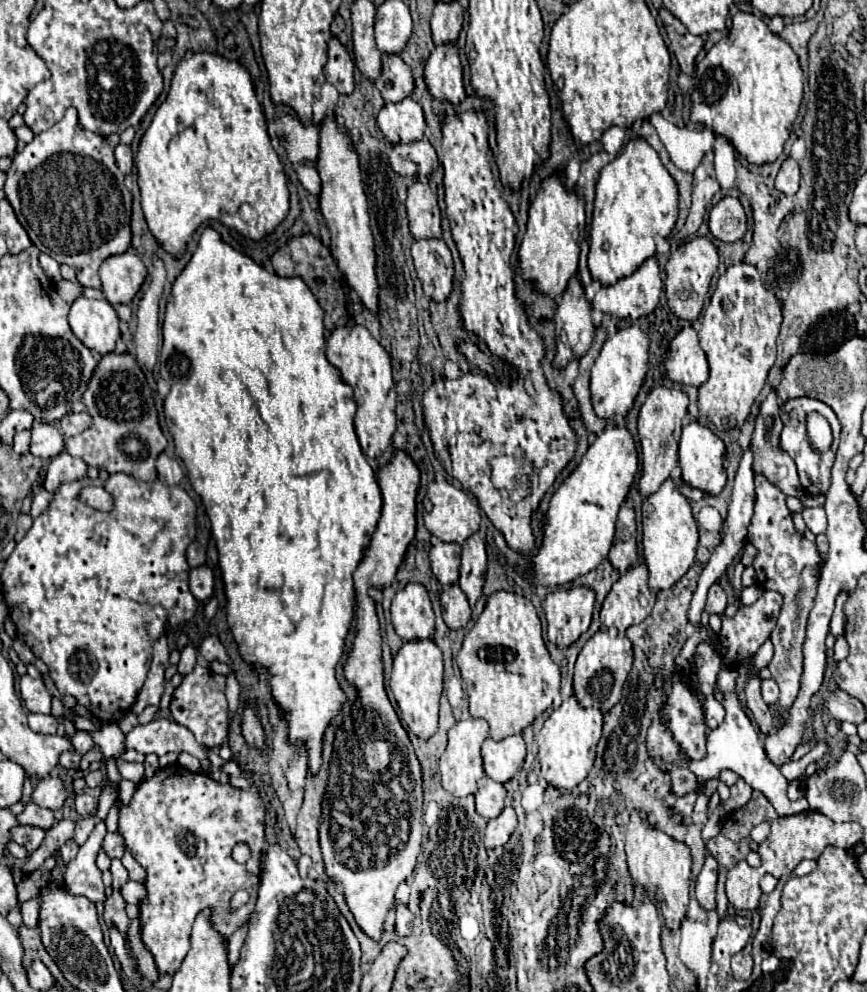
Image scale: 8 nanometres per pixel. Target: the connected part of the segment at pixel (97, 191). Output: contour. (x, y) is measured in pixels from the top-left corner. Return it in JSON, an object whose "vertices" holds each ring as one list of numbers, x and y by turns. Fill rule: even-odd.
{"vertices":[[67,108,63,120,13,156,5,194,31,242,57,262,73,266,85,288,101,288,97,276,101,262,131,246,131,192,123,184,113,148,103,136,79,124,75,108]]}

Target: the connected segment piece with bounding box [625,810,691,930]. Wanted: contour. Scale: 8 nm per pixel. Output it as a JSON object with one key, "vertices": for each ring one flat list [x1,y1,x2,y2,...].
{"vertices":[[633,810,631,820,627,824,625,852,627,852,627,864,633,882,641,884,651,898,661,902,661,914,667,926,671,930,679,928,687,912,689,886,691,886,691,854,687,844,657,830,647,822,647,818,641,816,639,810]]}

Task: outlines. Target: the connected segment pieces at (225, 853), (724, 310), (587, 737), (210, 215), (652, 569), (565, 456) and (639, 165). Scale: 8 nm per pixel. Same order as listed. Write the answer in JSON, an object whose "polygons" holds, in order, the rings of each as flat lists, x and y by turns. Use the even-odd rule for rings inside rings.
{"polygons":[[[171,764,159,768,151,778,145,778,137,784,137,790,129,802,129,806,121,806,119,816,119,834,125,838,127,850,135,856,135,860,147,870,147,898,141,902,141,934,145,946,155,956,157,968,161,974,175,974,189,952,189,938,195,916,205,908,213,908,213,924,225,936,231,934,249,920,257,900,257,886,261,874,261,856,265,848,265,806,263,800,253,786,251,790,237,790,231,784,217,784,207,774,193,774,181,764],[247,842,251,846,251,858,245,864,237,864,231,858,231,850,235,844],[237,890,245,890,249,894,249,902,239,910,231,910,229,902]],[[741,262,729,266,725,274,719,276,701,320,699,344,707,356,711,374,709,380,699,386,699,412,709,418,719,432,731,432,747,420,767,380,767,372,775,362,775,340,783,320,781,304,763,288,757,268]],[[567,698,553,714,545,720,541,732,537,734,537,768,539,776,553,788,559,790,571,790,579,782,583,782,593,768,595,760,595,746,601,738,601,726,603,726,603,714,597,708,581,708,577,698]],[[185,52,173,72,167,98,157,108,151,126,139,142,135,166,139,172,141,206,149,230,161,246,175,256,185,252,193,232,205,220,219,220,229,228,237,228,243,236,261,240,287,216,289,210,283,164,271,146,267,122,261,104,257,102,251,76,237,60,219,54]],[[669,478,661,488,647,498,653,506,651,516,643,516,643,560,649,570,649,588,659,592,671,588,695,562,695,548,699,542,697,522,693,520,687,498,677,490,679,480]],[[461,112,455,116,443,118,443,170,445,170,445,204,447,204,447,218,451,224,453,240,457,244,459,256,463,260,465,278,461,284,463,300,461,300,461,318,463,326,469,332,475,332,493,354,501,356,505,362,509,362,517,372,517,380,509,382,509,386,491,380,483,372,469,372,463,374,457,380,439,378,433,382,433,386,423,394,423,410,425,410,425,424,431,436,431,442,435,446,435,456,443,464,449,476,457,478,465,490,469,490,477,500,487,518,499,528,507,540,507,544,529,556,533,552,533,534,531,534,531,512,539,506,539,500,547,492,547,488,555,482,557,474,567,466,567,462,573,458,577,448,575,432,571,430,565,414,563,414,563,398,553,392,543,376,541,358,545,354,543,340,537,336,537,332,527,324,527,316,519,300,515,298,515,282,511,274,511,252,515,246,515,234,517,224,515,216,509,210,507,202,501,198,501,192,495,186,495,178,489,168,489,144,487,144,487,116,483,112],[495,456,515,456,529,460,539,476,537,488,531,488,529,496,521,498,519,502,503,500,501,492,491,482,491,464,489,460]],[[631,140,621,154,609,162,597,180,595,188,595,204,593,204,593,220,591,220,591,238,589,238,589,256,587,266,593,276,603,286,613,286,617,278,625,278,625,274,633,274,645,258,655,256,655,238,665,238,673,230,677,220,677,184,671,174,661,164,657,152,645,140]]]}

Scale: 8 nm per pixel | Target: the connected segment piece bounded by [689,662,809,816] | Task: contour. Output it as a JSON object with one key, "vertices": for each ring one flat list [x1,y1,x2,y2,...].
{"vertices":[[721,662,721,670,717,674,717,688,723,696,721,704,723,704,727,716,725,716,725,722,719,728,715,728,707,734,707,756,699,762,691,760,689,770,695,772,699,784,705,784,709,778,719,778,721,770,737,772,753,790,759,790,761,794,767,796,767,800,773,804,773,808,777,810,779,816,793,816,793,814,809,810,809,804,807,804,805,798,799,798,799,800,793,800,793,802,787,798,789,780,779,772,777,766,773,766,773,762,769,762,765,748,763,748,763,742,759,742,759,734,757,734,755,726,751,724,747,712,743,710,743,706,739,702,739,696,737,696,737,690,735,690,737,676,739,676,737,668,725,666]]}

